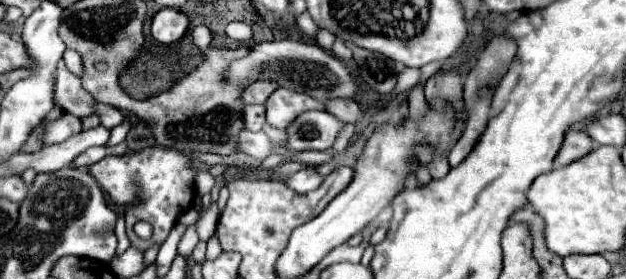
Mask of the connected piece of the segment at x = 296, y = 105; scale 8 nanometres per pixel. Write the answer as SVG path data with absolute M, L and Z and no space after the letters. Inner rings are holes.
M279 87L269 99L267 99L267 123L277 129L287 129L293 119L309 109L321 109L325 111L325 101L313 99L305 93L291 91L287 87Z

